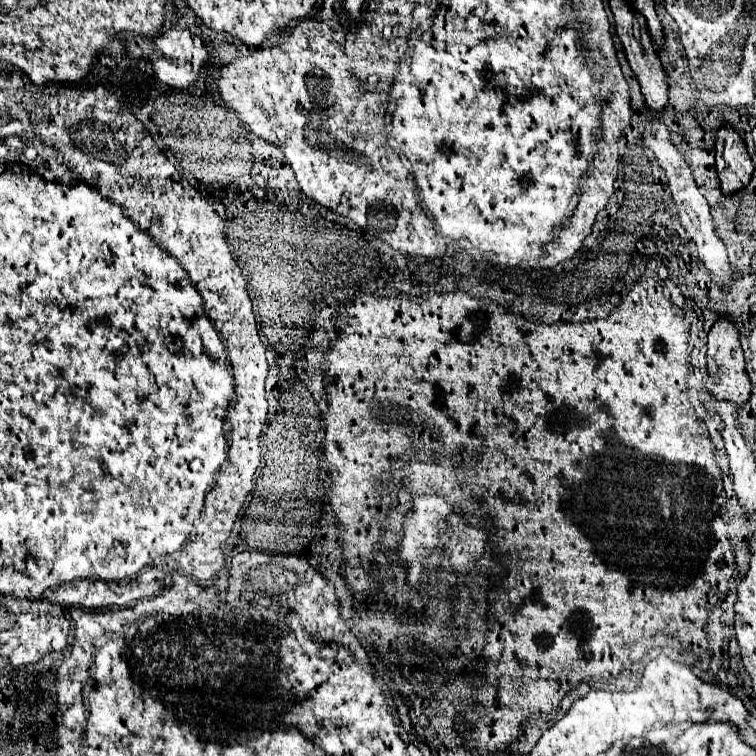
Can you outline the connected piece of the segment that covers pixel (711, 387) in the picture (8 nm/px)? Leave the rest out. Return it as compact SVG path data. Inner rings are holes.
M720 318L710 334L708 334L708 354L706 354L706 390L714 400L726 400L734 402L738 406L744 406L752 394L752 384L750 378L744 370L744 358L742 358L742 348L738 342L738 330L728 318Z

